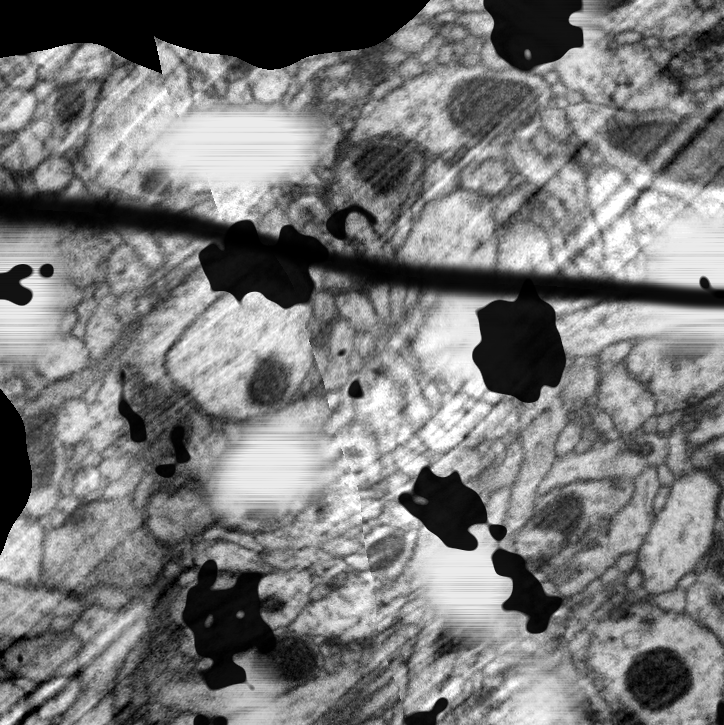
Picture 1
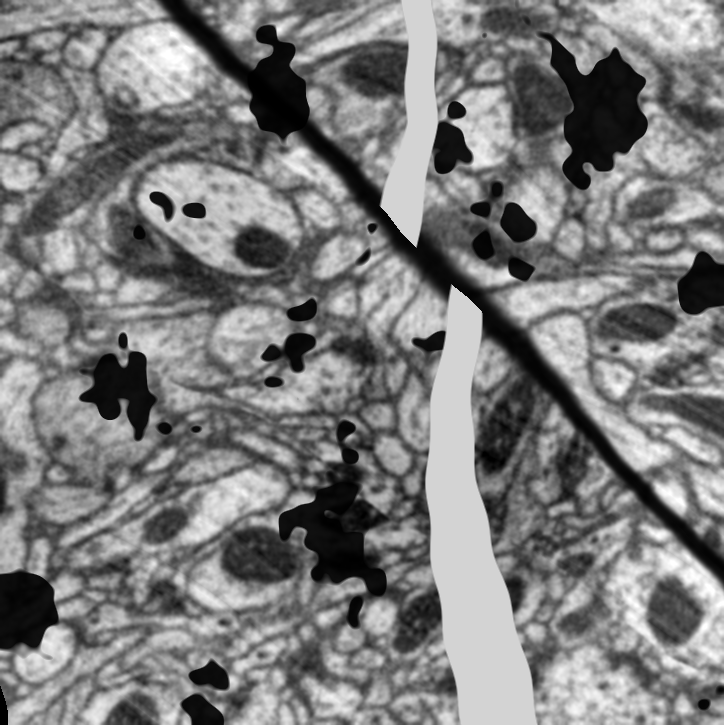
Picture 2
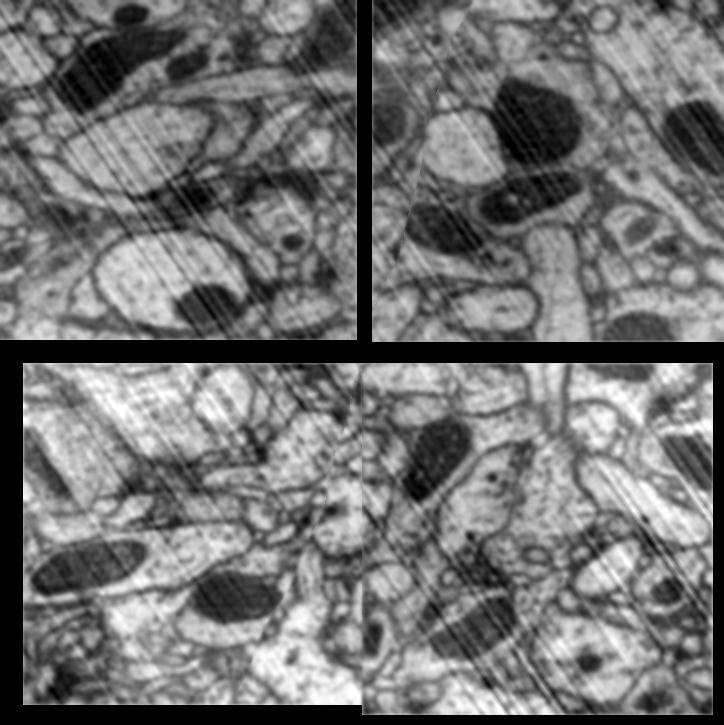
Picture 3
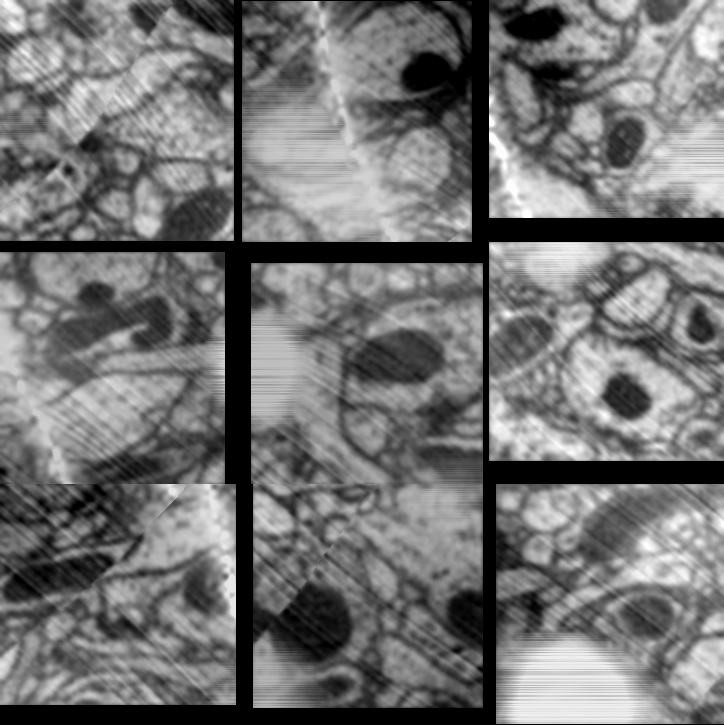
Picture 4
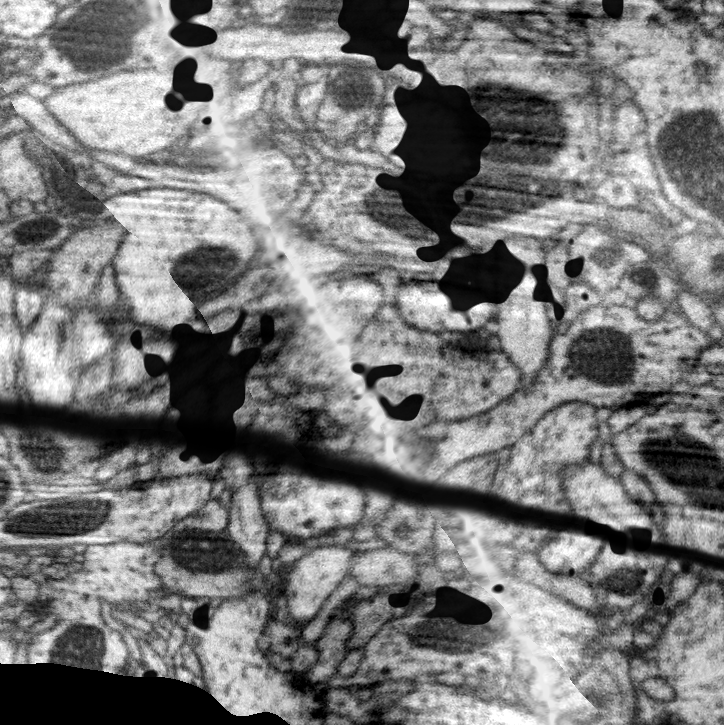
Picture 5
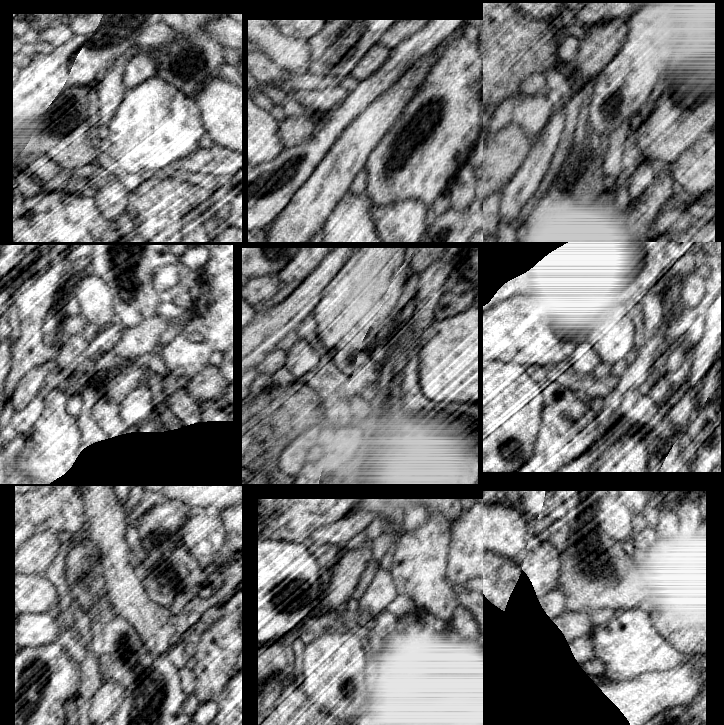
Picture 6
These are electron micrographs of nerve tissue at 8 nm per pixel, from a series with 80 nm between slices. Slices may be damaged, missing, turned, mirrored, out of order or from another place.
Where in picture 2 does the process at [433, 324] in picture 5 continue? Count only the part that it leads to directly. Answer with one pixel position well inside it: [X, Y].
[514, 310]

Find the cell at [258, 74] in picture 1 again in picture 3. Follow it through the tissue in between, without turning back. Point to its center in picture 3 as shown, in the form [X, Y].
[287, 15]

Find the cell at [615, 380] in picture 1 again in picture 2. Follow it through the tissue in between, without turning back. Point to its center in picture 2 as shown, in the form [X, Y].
[615, 379]

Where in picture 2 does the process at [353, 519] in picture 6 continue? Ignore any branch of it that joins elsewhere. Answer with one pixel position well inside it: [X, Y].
[324, 214]

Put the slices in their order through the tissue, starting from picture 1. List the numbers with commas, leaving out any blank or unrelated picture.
1, 6, 2, 4, 3, 5

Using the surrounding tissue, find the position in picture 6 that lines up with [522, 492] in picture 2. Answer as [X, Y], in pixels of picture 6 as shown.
[134, 612]

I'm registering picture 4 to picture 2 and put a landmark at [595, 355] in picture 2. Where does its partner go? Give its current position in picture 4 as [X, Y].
[349, 390]

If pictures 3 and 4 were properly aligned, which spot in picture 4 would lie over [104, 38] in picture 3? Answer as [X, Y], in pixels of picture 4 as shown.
[71, 312]

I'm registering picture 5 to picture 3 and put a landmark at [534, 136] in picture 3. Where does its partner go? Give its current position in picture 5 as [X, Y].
[508, 134]

